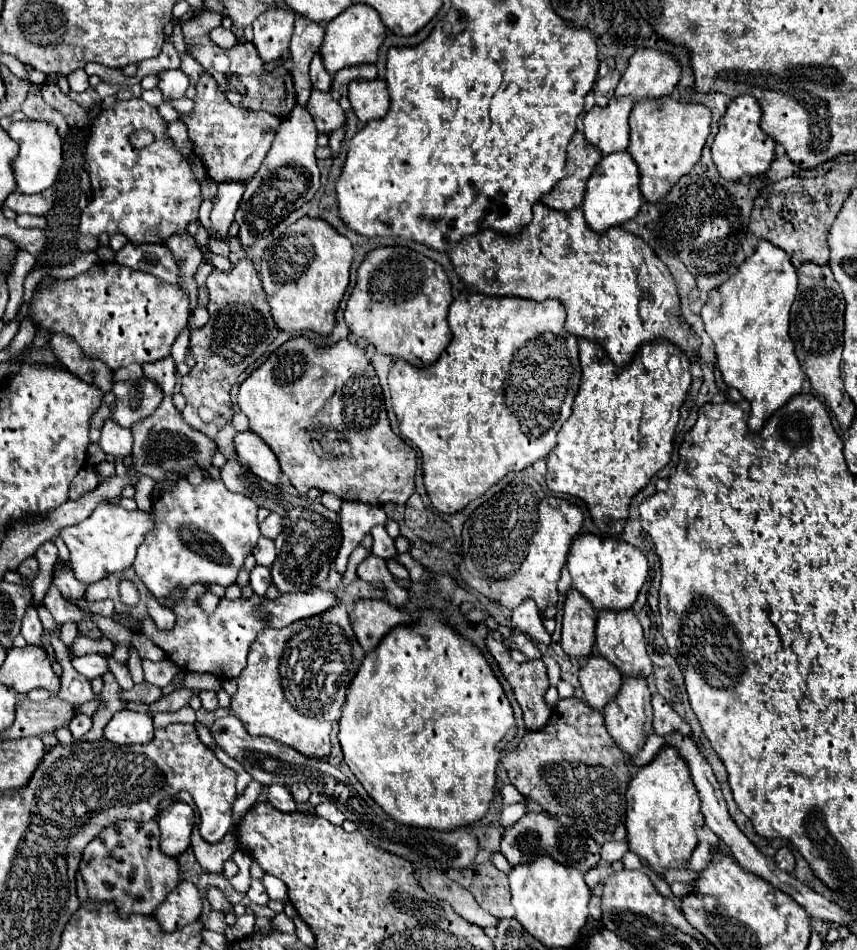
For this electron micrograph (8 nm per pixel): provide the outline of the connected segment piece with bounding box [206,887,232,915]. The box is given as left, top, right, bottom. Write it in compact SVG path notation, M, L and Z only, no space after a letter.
M210 887L210 889L206 891L206 897L208 897L208 901L210 901L212 909L216 909L216 911L220 911L220 913L224 913L224 915L232 911L232 903L224 897L224 893L222 893L220 889Z

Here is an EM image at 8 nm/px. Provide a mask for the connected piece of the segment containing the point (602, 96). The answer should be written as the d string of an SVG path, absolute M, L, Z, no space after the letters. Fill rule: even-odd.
M610 69L610 73L606 73L602 79L598 79L598 83L594 87L596 105L606 105L614 97L614 89L616 89L620 77L622 77L622 73L618 69Z

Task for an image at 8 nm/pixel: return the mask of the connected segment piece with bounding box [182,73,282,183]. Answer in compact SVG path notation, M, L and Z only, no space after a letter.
M204 73L196 83L196 99L194 111L190 117L182 117L188 127L188 137L196 149L196 153L204 159L208 167L208 175L212 181L248 181L258 167L262 165L274 137L276 127L280 127L282 119L268 115L264 111L248 111L238 109L228 103L224 93L216 87L212 75Z

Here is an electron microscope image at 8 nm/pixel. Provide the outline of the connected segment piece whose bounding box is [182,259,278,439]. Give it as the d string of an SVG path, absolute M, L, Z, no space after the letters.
M248 259L238 261L238 265L234 265L230 273L214 269L206 285L210 291L210 321L206 323L206 327L190 331L188 351L196 359L196 365L190 369L188 375L182 377L182 395L186 397L186 407L182 415L188 425L214 439L216 433L232 421L232 385L250 363L264 355L266 347L278 335L278 327L272 319L272 313L268 311L262 283Z

